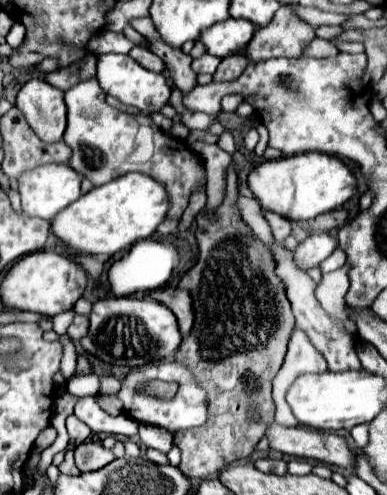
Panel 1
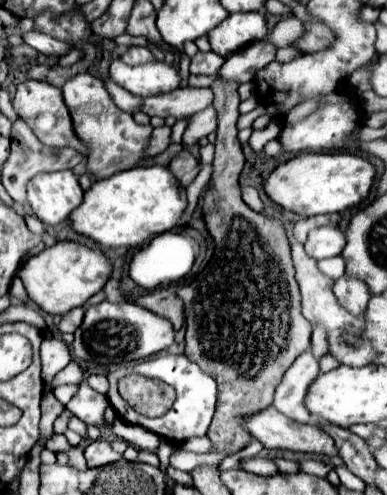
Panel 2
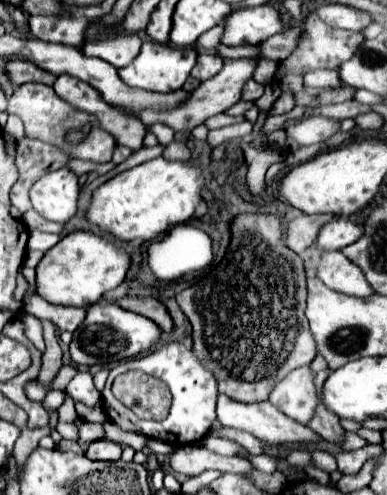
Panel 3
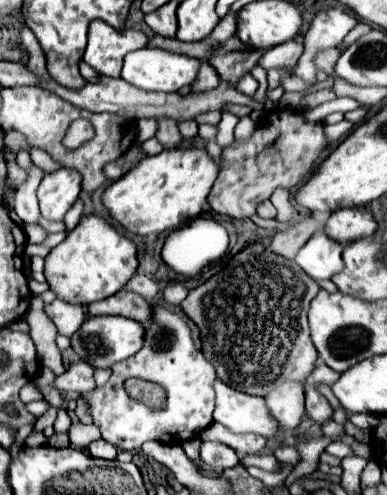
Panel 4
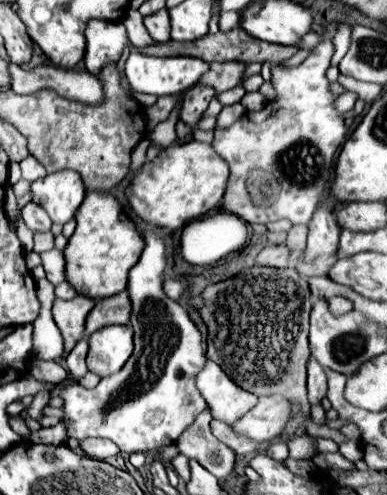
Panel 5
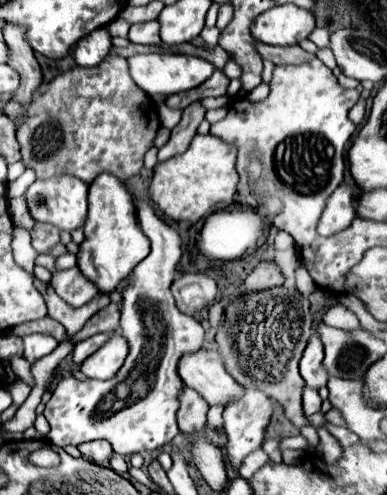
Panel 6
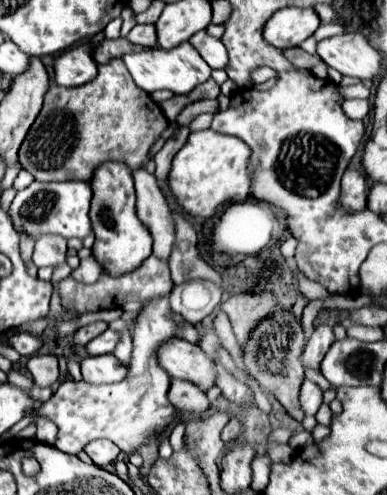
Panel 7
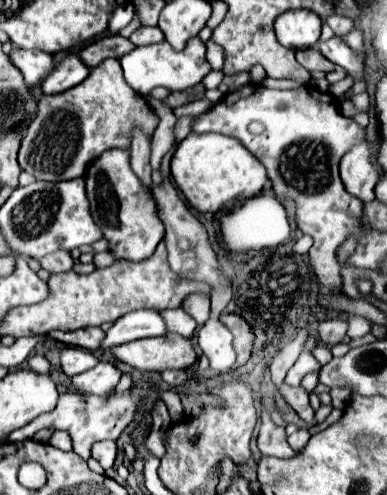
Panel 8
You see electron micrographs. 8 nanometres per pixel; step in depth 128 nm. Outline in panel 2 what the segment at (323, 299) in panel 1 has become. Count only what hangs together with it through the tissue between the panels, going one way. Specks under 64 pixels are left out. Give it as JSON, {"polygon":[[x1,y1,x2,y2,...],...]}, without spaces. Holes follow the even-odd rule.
{"polygon":[[314,328,312,332,312,354,316,360,328,354,328,342,326,342,326,332,322,328]]}

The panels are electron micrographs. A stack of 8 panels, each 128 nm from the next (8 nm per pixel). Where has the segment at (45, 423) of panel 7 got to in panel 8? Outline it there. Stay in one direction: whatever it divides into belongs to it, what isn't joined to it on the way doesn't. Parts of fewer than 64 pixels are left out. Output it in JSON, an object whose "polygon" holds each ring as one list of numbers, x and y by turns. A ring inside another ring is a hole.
{"polygon":[[56,430,54,436,52,436,52,440,50,440,50,444,56,446,56,448,60,448,60,450,72,450,72,438,68,436,68,432]]}

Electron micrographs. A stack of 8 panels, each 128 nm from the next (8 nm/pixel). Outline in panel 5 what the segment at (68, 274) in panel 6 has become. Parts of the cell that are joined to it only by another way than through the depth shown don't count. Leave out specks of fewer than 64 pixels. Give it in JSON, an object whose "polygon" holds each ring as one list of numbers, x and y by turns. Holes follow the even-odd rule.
{"polygon":[[64,280,56,286,56,298,76,298,76,296,78,296,78,292,68,280]]}

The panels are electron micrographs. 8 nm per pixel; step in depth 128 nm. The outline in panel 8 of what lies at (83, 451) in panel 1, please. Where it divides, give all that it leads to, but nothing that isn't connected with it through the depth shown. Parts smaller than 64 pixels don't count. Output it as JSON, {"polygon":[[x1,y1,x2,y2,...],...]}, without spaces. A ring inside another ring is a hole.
{"polygon":[[102,440,92,446,92,458,100,462,104,470,110,470,114,466,116,458,116,442,114,440]]}

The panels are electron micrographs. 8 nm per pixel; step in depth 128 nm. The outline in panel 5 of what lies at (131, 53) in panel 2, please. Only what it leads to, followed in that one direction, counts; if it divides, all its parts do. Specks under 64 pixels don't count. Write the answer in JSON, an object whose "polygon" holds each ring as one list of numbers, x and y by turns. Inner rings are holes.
{"polygon":[[90,20,86,28,86,54,84,64,86,70,96,74,102,64,116,62,122,56,122,48,128,38,124,36,124,26,120,22,106,20]]}

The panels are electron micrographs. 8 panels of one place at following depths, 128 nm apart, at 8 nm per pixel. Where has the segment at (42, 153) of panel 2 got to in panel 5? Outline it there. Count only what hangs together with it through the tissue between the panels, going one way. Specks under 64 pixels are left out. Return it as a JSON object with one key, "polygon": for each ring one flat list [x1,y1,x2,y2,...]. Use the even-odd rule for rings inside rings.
{"polygon":[[28,202,28,204,22,208,22,218,24,218,24,224,28,226,28,230,30,230,32,234,48,232,50,226,52,226,52,220,46,216,46,212,44,212,40,206,32,204,32,202]]}

